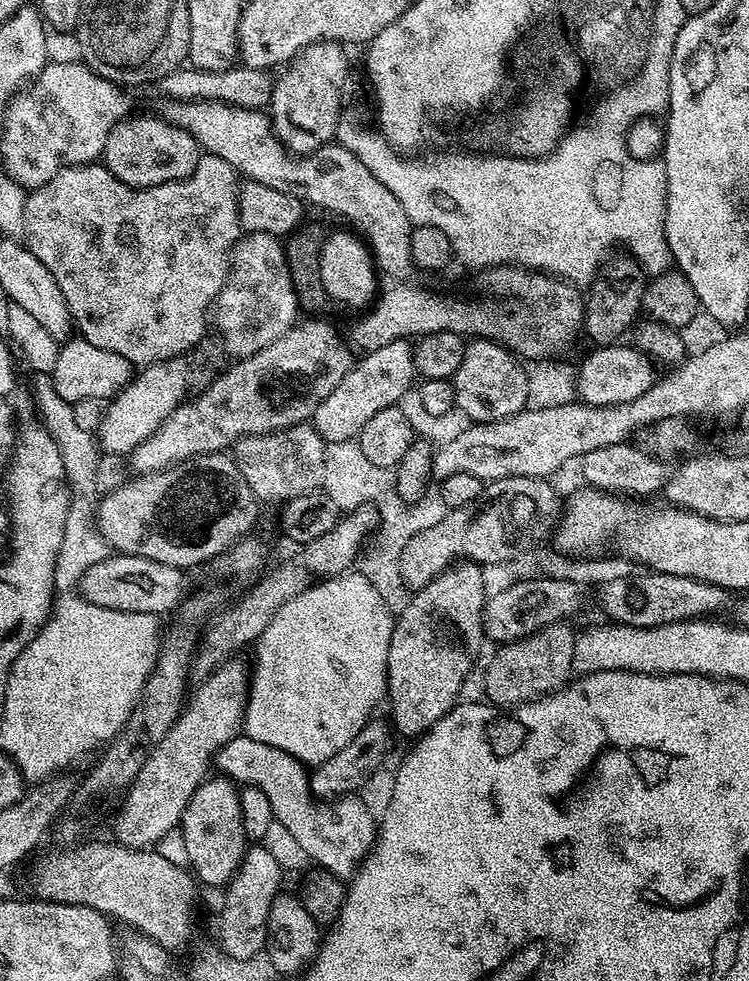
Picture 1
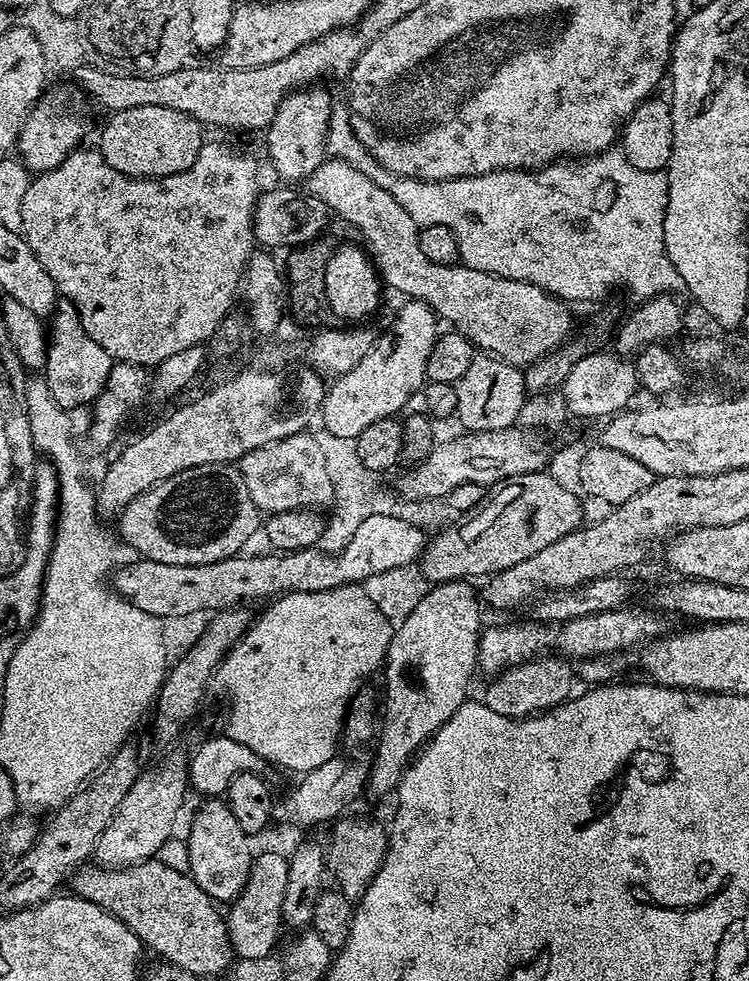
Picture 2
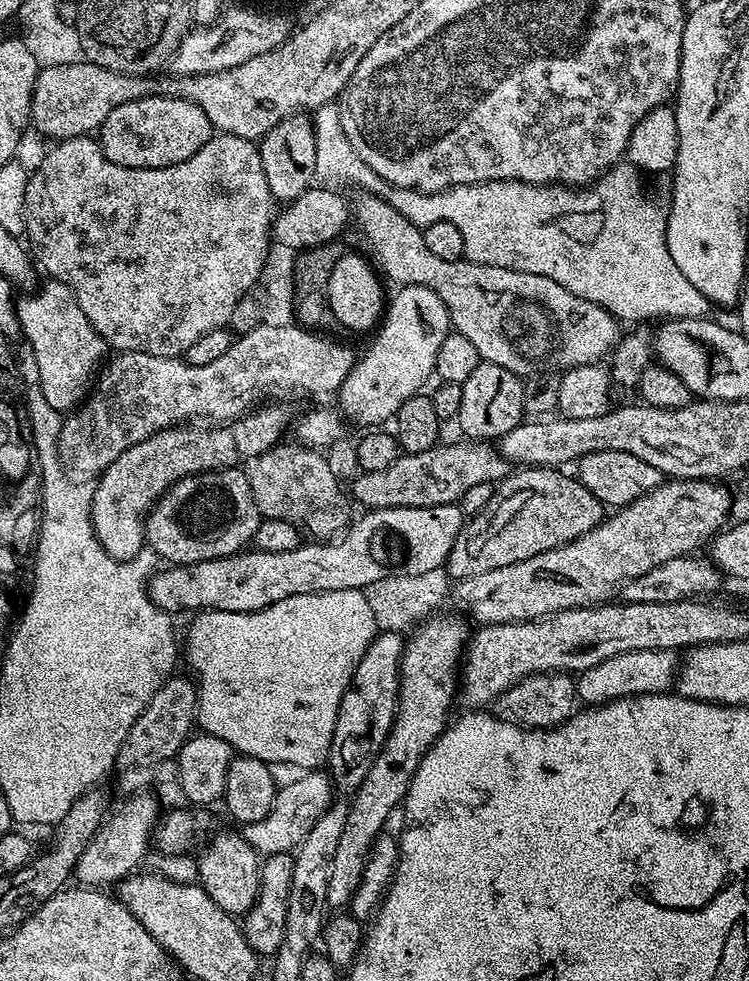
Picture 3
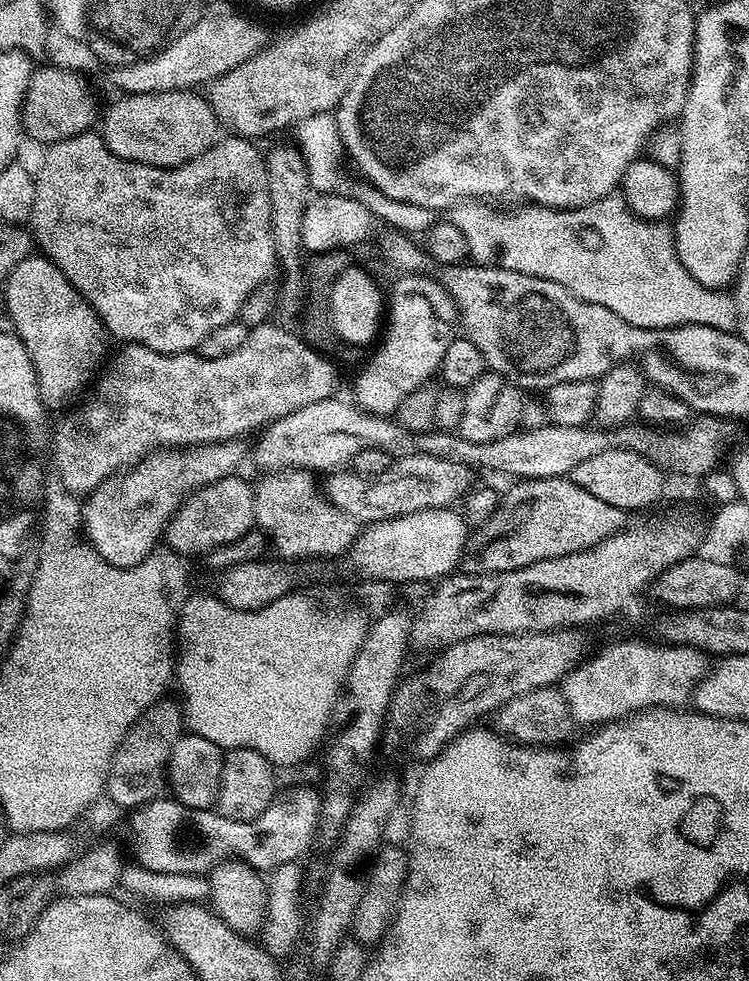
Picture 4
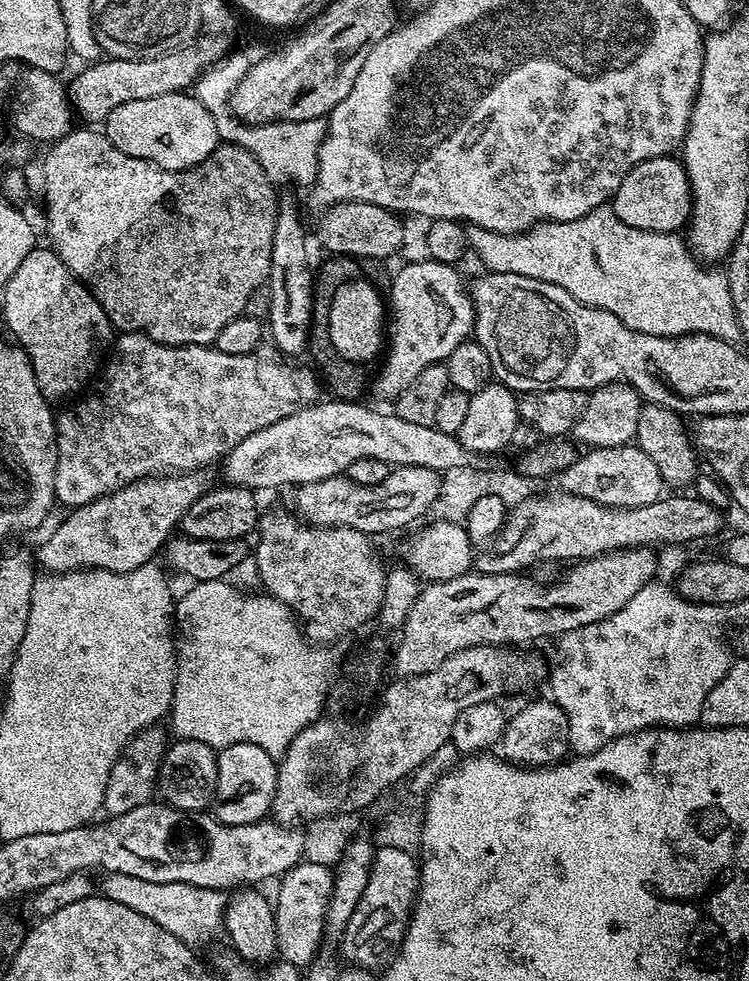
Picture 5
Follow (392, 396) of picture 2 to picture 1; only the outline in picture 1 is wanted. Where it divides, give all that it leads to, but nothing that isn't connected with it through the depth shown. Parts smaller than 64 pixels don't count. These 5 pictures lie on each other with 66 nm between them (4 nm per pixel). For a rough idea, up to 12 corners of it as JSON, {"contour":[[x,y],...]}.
{"contour":[[413,345],[361,355],[310,421],[325,444],[357,439],[418,376]]}

